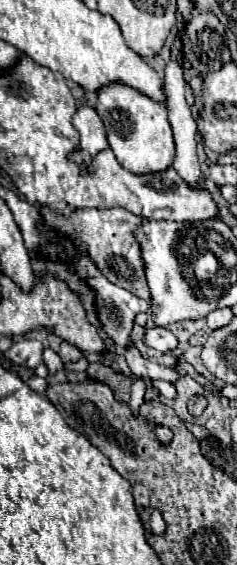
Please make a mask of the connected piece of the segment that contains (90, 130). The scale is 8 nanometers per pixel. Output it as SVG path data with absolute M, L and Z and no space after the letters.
M80 107L74 113L74 127L80 131L80 151L70 155L76 163L86 165L98 151L108 149L106 131L92 107Z

